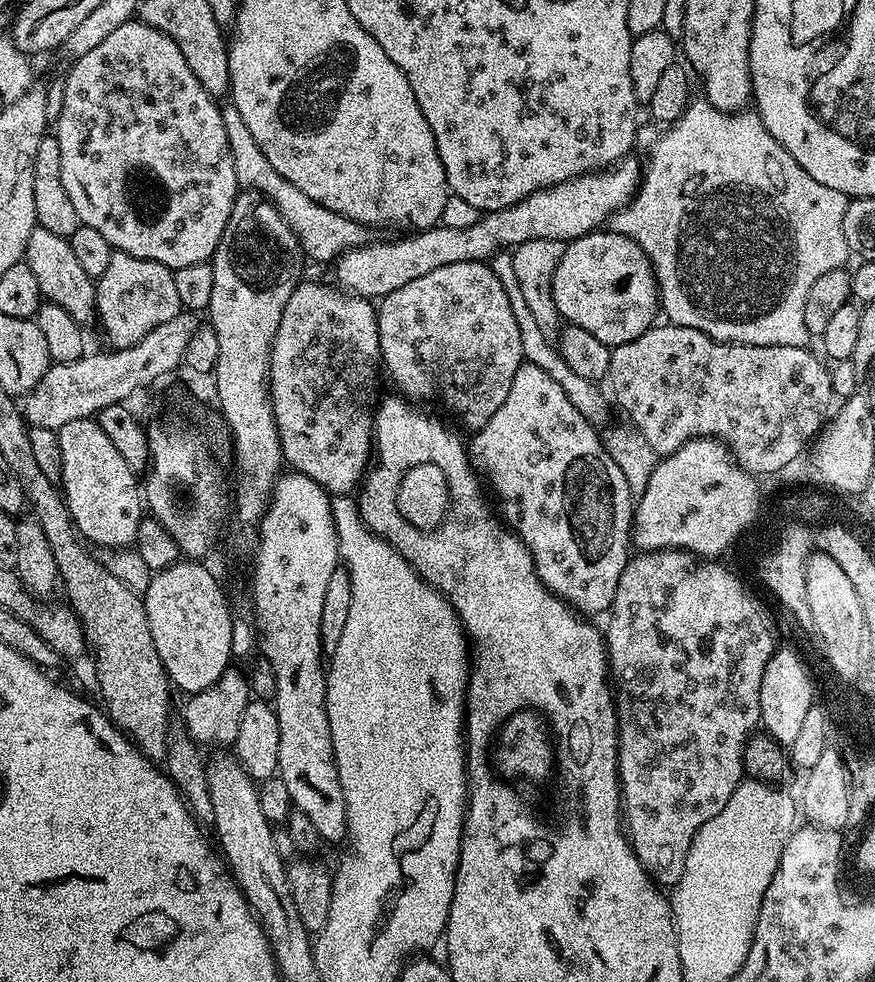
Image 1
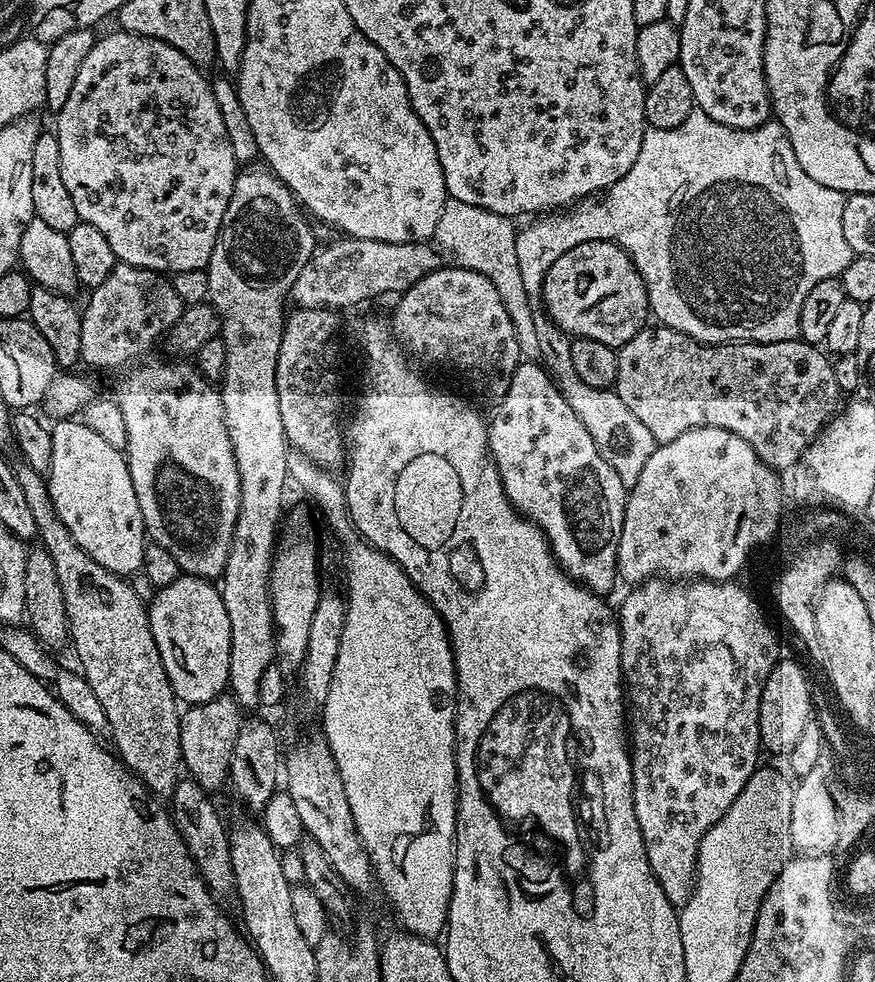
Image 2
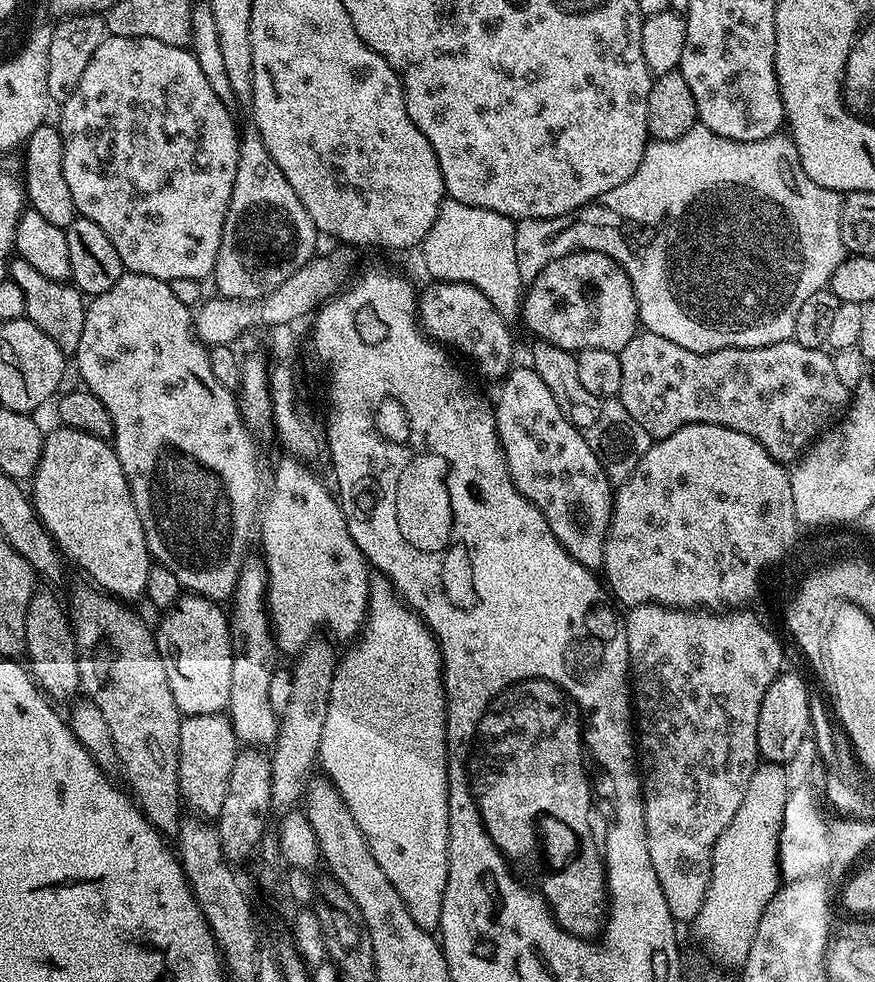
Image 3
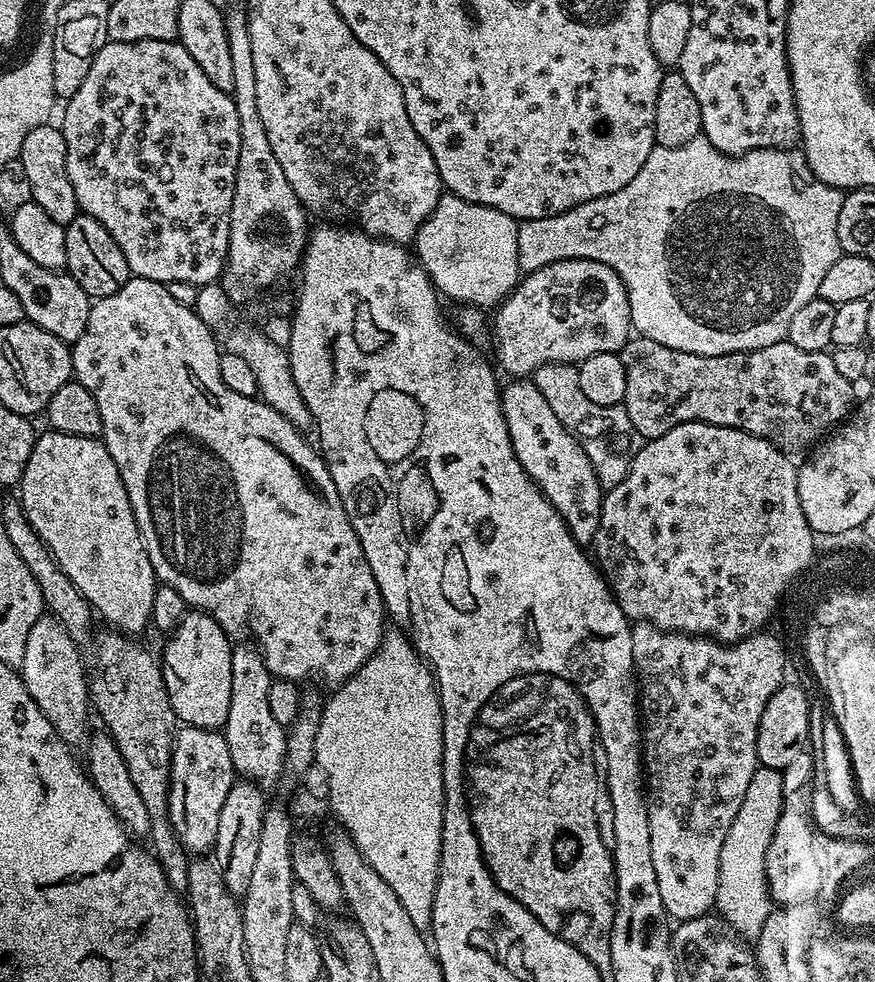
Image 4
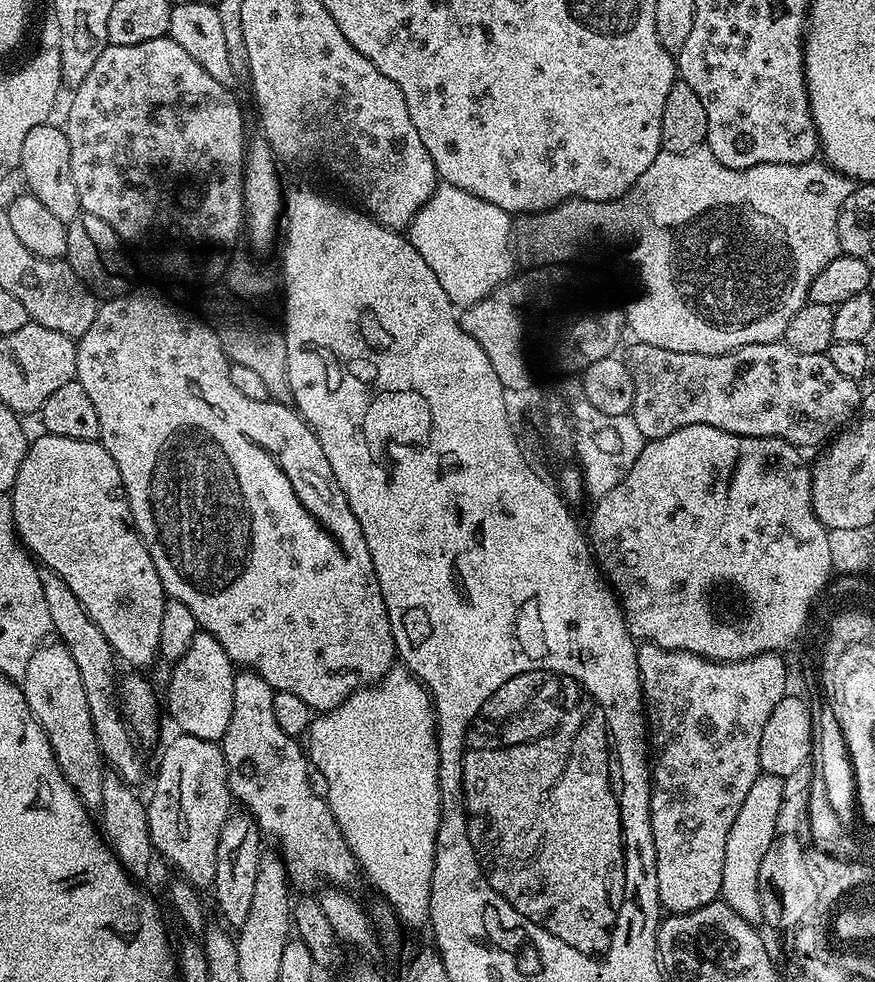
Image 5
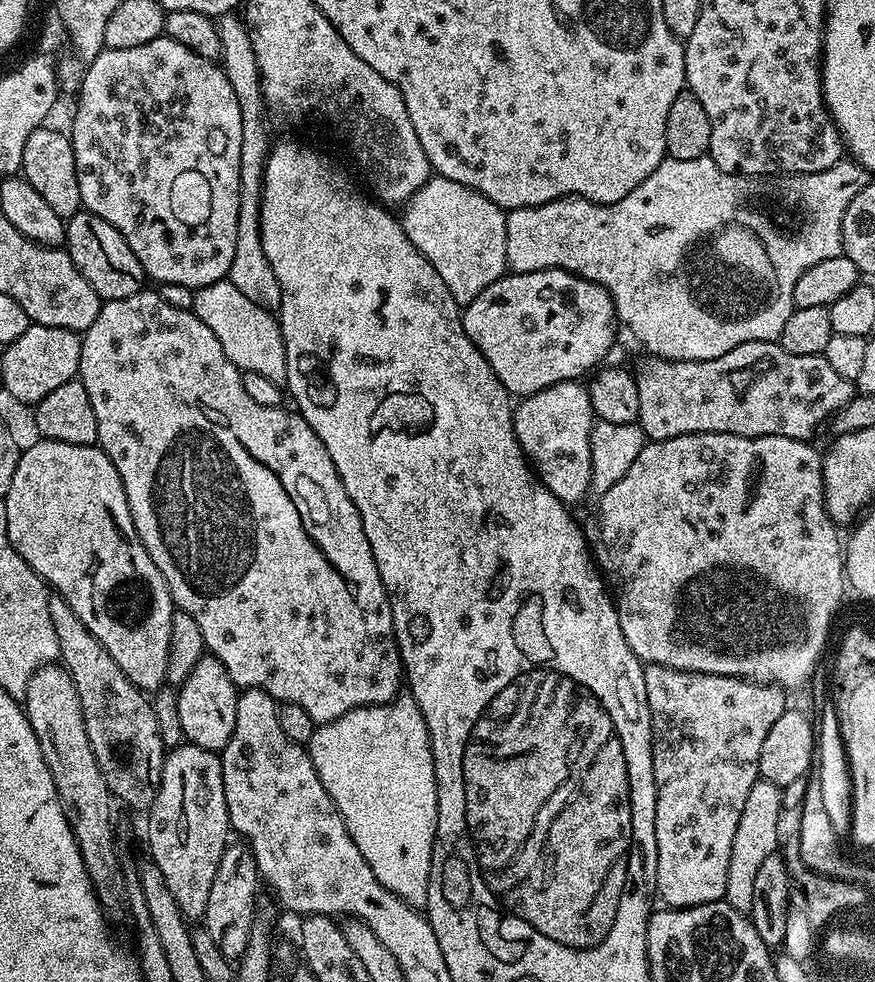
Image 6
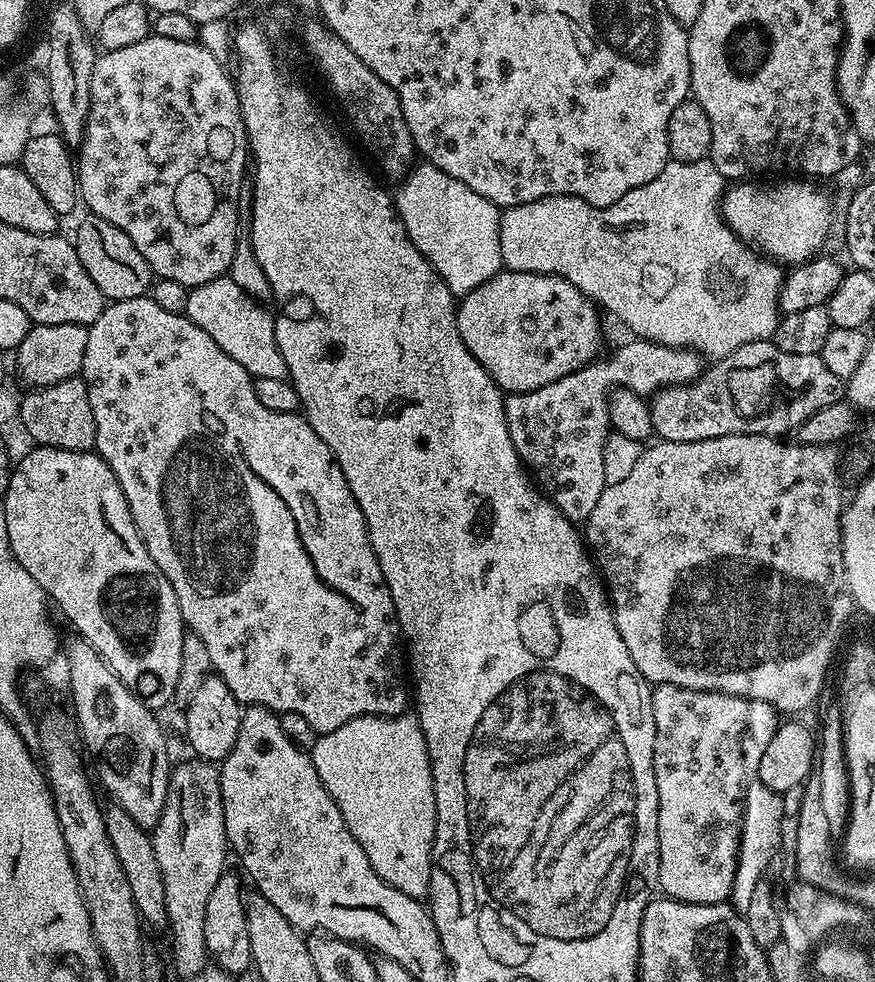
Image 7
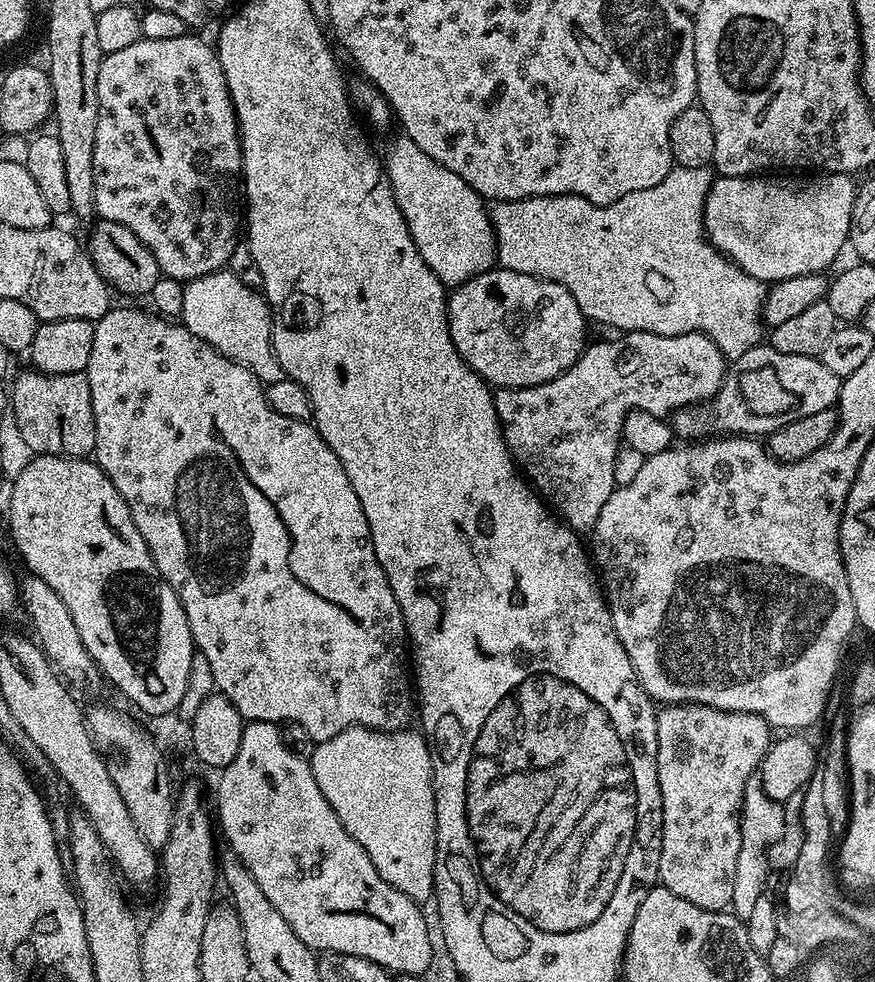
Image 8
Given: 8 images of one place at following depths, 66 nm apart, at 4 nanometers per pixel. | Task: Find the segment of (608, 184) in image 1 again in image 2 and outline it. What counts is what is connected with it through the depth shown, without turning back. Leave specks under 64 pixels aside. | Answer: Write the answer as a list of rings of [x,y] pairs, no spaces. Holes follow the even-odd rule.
[[[353,236],[336,239],[340,240],[325,248],[323,245],[309,264],[302,266],[302,274],[294,278],[290,300],[296,308],[341,310],[352,308],[363,300],[372,300],[375,296],[388,296],[391,292],[403,294],[410,286],[414,286],[414,282],[442,264],[441,253],[428,242],[374,242]]]

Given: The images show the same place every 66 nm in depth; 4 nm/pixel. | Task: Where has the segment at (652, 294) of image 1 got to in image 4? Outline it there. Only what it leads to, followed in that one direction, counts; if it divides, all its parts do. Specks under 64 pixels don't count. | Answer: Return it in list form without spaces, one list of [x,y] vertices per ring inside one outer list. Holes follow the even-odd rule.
[[[563,260],[527,273],[495,312],[496,321],[491,321],[490,332],[494,340],[496,336],[499,367],[504,367],[512,378],[531,377],[537,368],[545,366],[576,366],[599,352],[619,353],[634,332],[622,278],[610,266],[593,260]]]

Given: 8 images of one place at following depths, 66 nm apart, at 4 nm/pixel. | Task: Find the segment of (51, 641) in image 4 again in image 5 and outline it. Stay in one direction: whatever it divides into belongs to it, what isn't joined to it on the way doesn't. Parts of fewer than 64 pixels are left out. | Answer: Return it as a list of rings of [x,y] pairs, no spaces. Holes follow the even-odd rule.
[[[59,642],[41,644],[38,650],[34,650],[34,658],[30,658],[30,666],[26,666],[22,687],[32,717],[42,726],[66,782],[70,782],[85,808],[99,809],[106,765],[94,734],[90,702],[86,702],[86,690],[82,690],[82,674],[78,674],[70,650]]]

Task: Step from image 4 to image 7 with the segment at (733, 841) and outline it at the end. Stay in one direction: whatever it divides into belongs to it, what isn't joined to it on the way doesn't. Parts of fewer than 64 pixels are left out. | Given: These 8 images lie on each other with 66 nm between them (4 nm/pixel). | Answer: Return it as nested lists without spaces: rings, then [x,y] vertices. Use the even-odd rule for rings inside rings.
[[[757,778],[748,788],[748,803],[742,818],[740,827],[740,849],[736,859],[736,869],[734,870],[734,886],[730,903],[737,912],[746,914],[750,910],[750,901],[753,891],[760,880],[765,879],[768,867],[772,864],[772,859],[780,852],[780,839],[782,838],[782,814],[784,813],[783,795]]]

